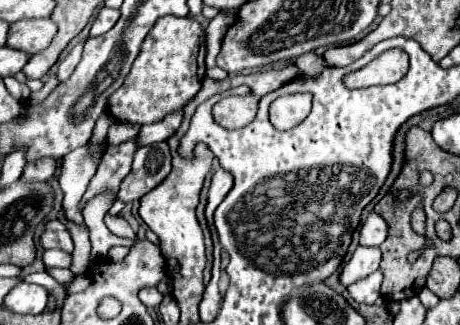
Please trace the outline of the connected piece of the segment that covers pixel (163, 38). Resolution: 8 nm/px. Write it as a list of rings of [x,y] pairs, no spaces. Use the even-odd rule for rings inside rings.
[[[160,18],[152,32],[146,36],[126,80],[108,98],[108,114],[112,114],[118,122],[144,126],[160,122],[164,116],[182,110],[202,86],[202,80],[206,76],[204,58],[206,36],[202,26],[194,18]]]

